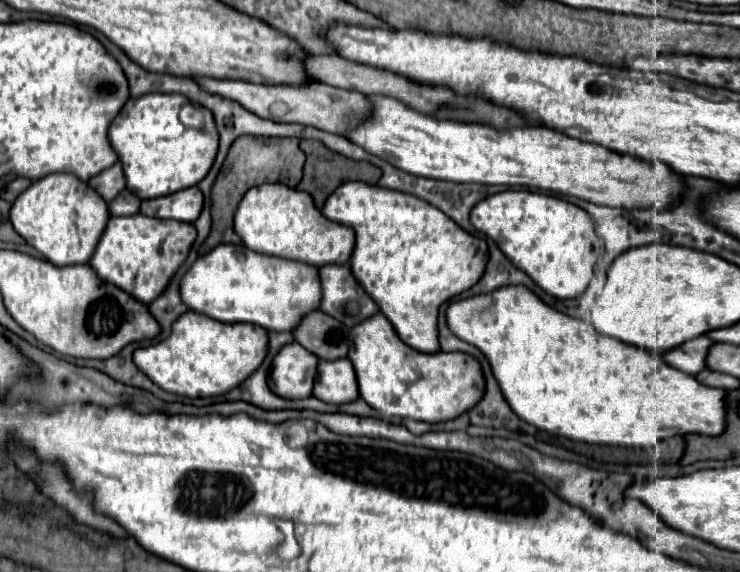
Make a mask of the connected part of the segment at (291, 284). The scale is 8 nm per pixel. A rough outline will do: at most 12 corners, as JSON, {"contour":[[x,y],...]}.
{"contour":[[218,245],[182,275],[190,311],[290,331],[318,267]]}

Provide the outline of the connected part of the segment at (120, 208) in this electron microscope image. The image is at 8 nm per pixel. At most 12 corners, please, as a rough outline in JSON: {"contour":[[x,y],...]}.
{"contour":[[124,189],[108,203],[112,215],[136,215],[140,199]]}

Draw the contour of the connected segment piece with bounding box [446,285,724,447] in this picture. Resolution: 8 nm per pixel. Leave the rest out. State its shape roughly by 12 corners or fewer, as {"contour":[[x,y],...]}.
{"contour":[[524,285],[454,301],[510,409],[552,435],[720,435],[722,389]]}

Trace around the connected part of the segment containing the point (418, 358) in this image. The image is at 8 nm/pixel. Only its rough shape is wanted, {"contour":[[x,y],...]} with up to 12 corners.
{"contour":[[376,313],[350,329],[360,397],[448,421],[484,395],[466,353],[424,355]]}

